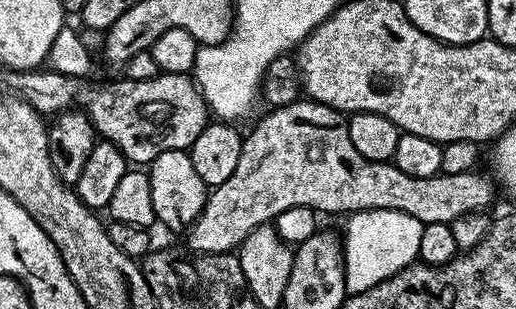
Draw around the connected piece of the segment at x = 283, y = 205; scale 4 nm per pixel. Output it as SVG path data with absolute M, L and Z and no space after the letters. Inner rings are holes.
M299 99L279 109L271 108L269 112L267 117L259 119L258 126L250 134L245 134L236 171L222 185L209 190L205 207L190 226L190 245L196 252L229 254L237 250L245 237L256 231L256 227L271 224L280 211L288 211L288 207L308 207L319 215L349 215L365 209L387 209L412 215L412 219L420 219L424 226L432 223L449 225L452 219L460 219L460 215L489 210L489 205L494 201L495 182L479 171L441 172L428 179L416 179L412 175L404 175L404 171L397 169L390 161L364 159L364 155L352 147L352 139L348 139L347 118L318 101Z

